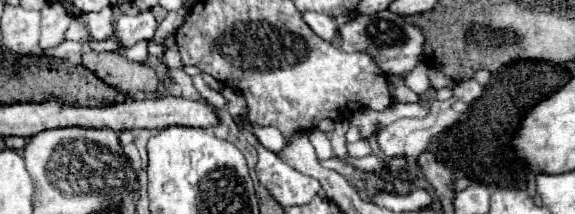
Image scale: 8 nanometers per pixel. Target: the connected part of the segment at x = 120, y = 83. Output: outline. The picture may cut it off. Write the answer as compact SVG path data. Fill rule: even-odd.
M85 52L83 62L87 70L91 70L97 78L105 80L111 88L127 94L147 94L159 88L157 74L145 66L143 62L131 62L119 52Z

